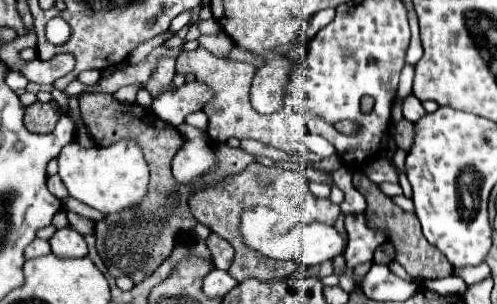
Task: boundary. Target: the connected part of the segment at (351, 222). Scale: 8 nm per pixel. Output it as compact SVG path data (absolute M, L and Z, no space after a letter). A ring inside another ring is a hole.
M347 214L345 232L347 232L347 248L343 258L347 268L373 262L373 252L383 244L383 236L375 236L375 232L367 228L363 214Z

